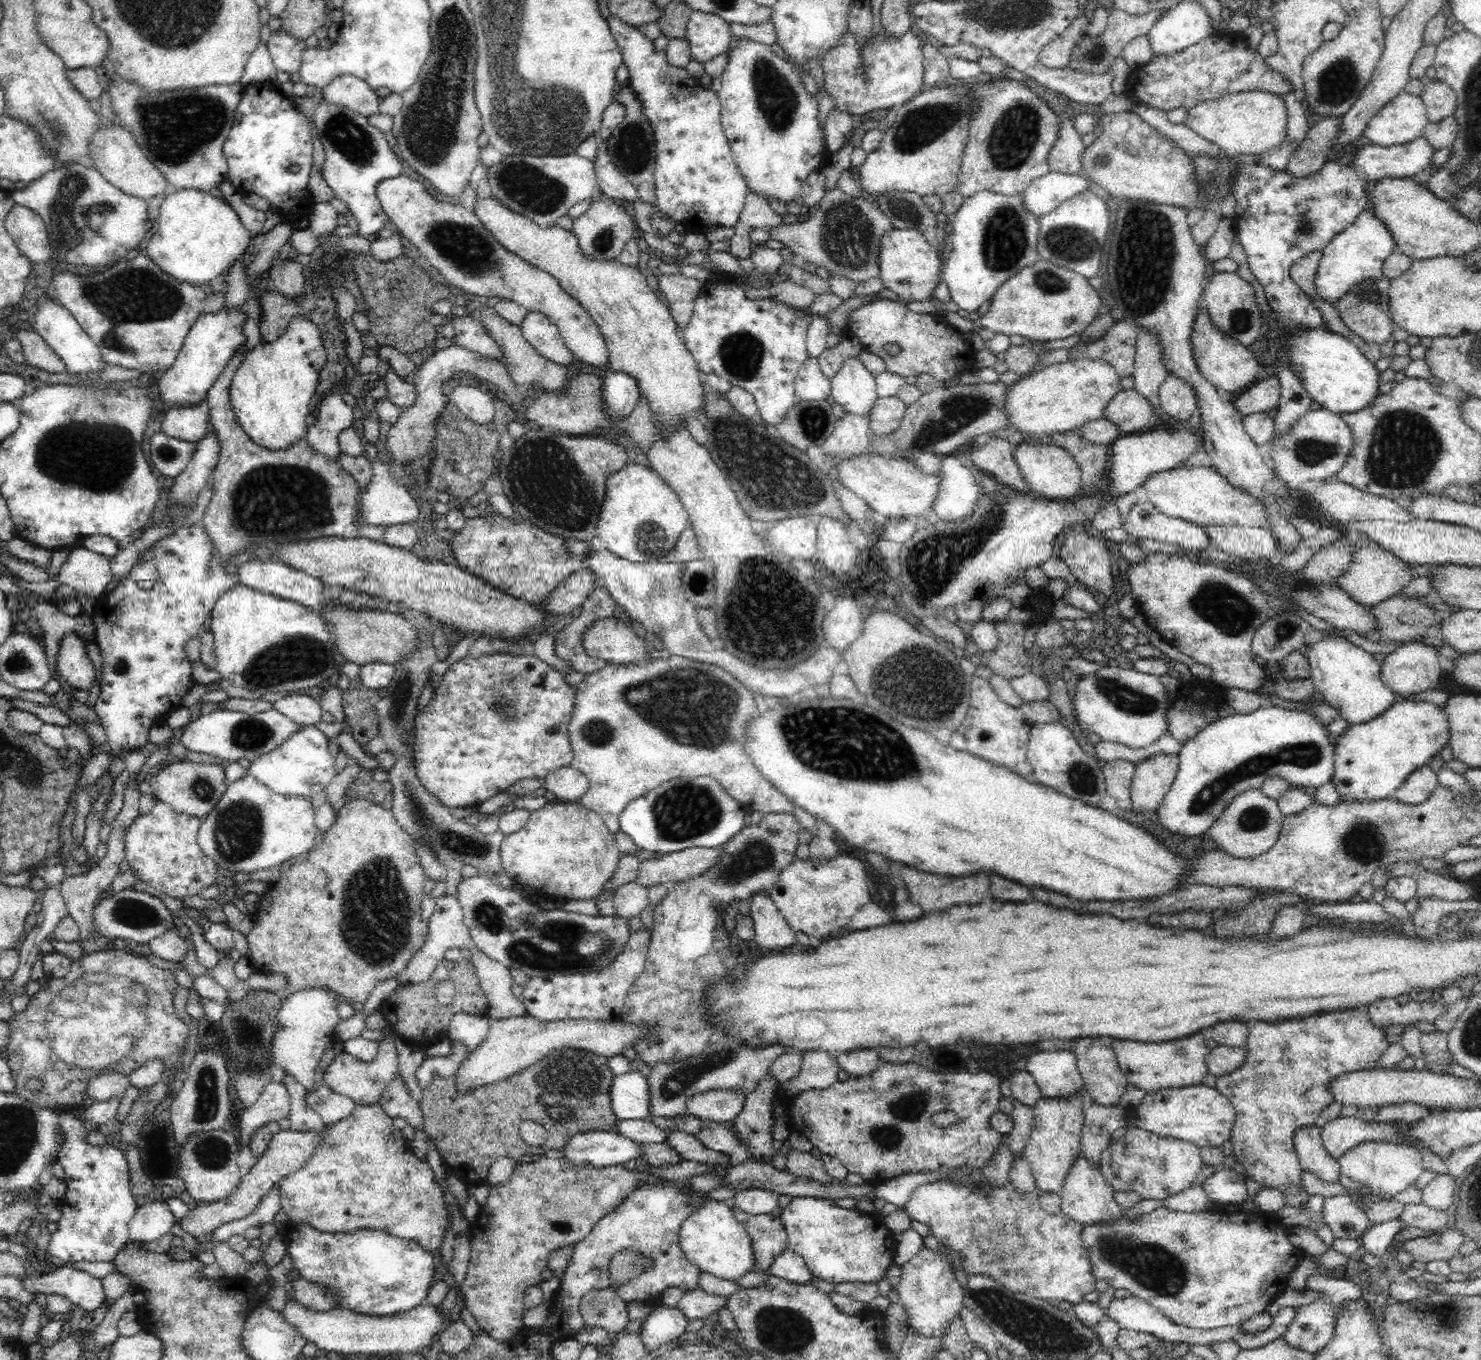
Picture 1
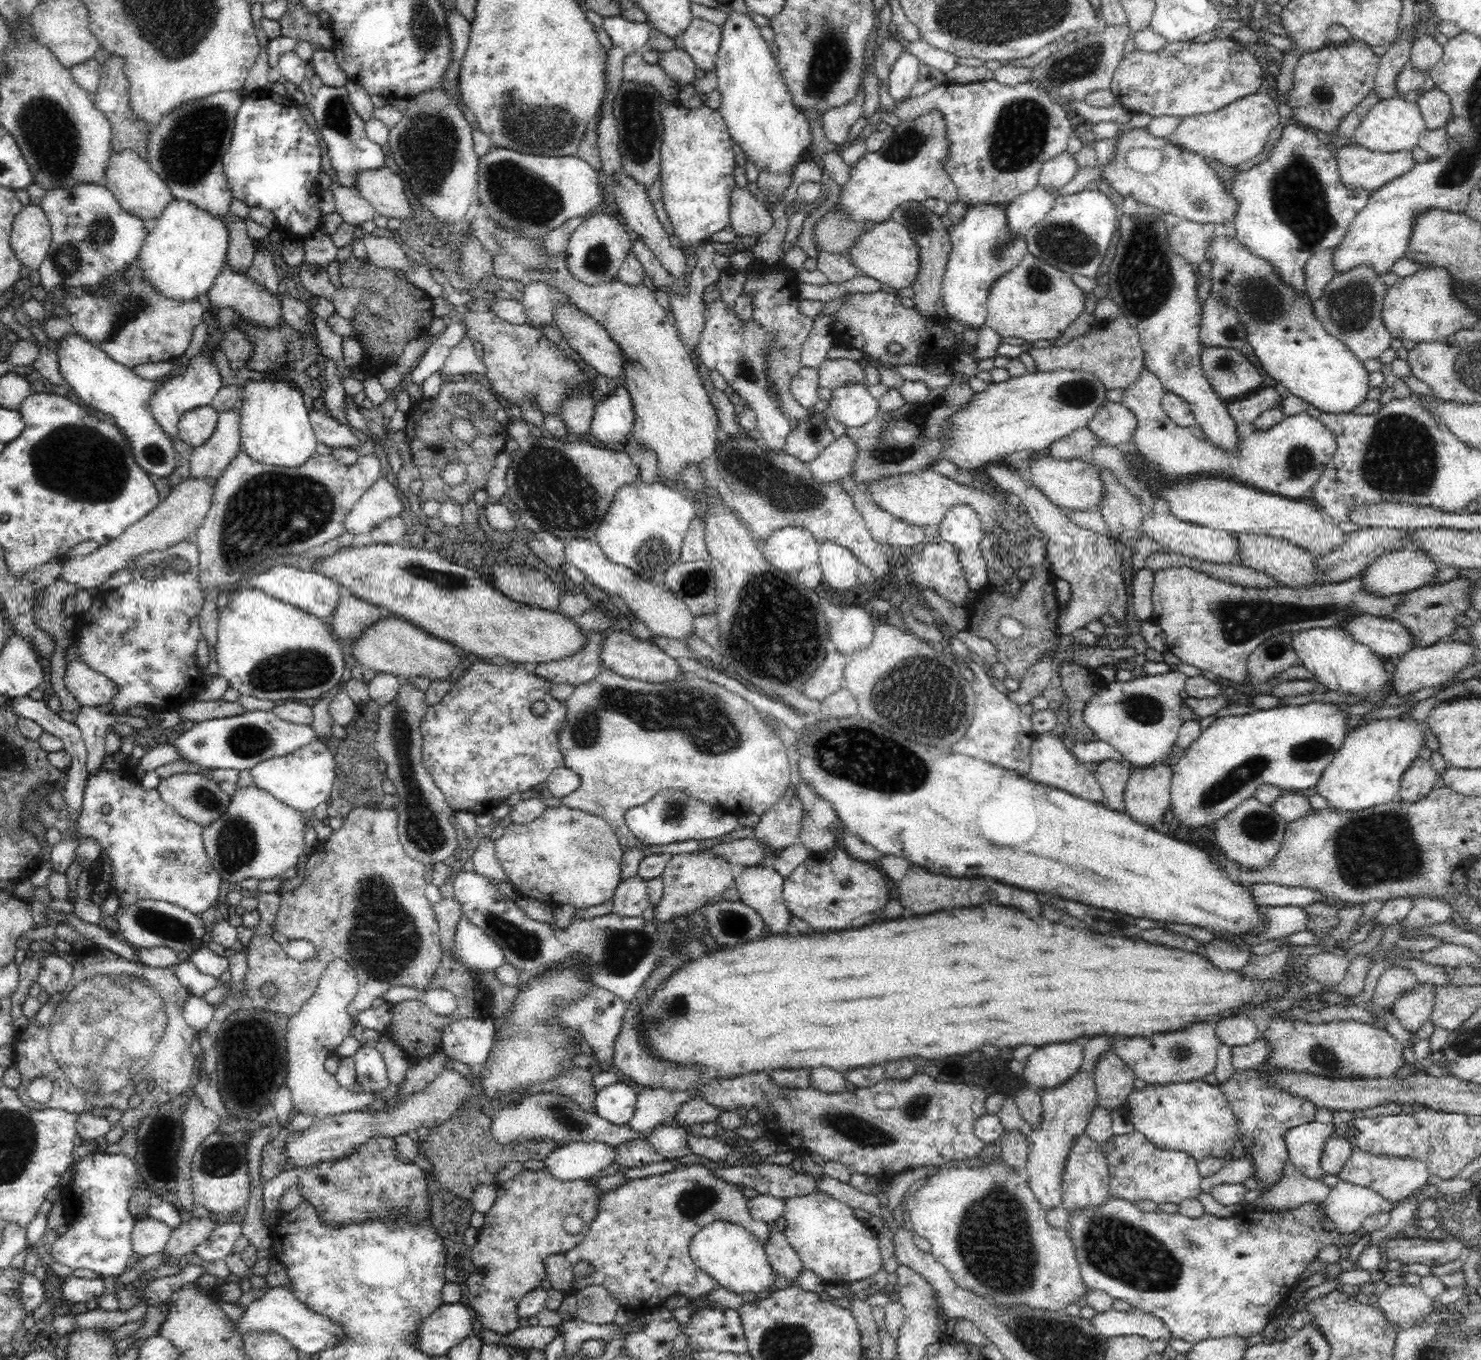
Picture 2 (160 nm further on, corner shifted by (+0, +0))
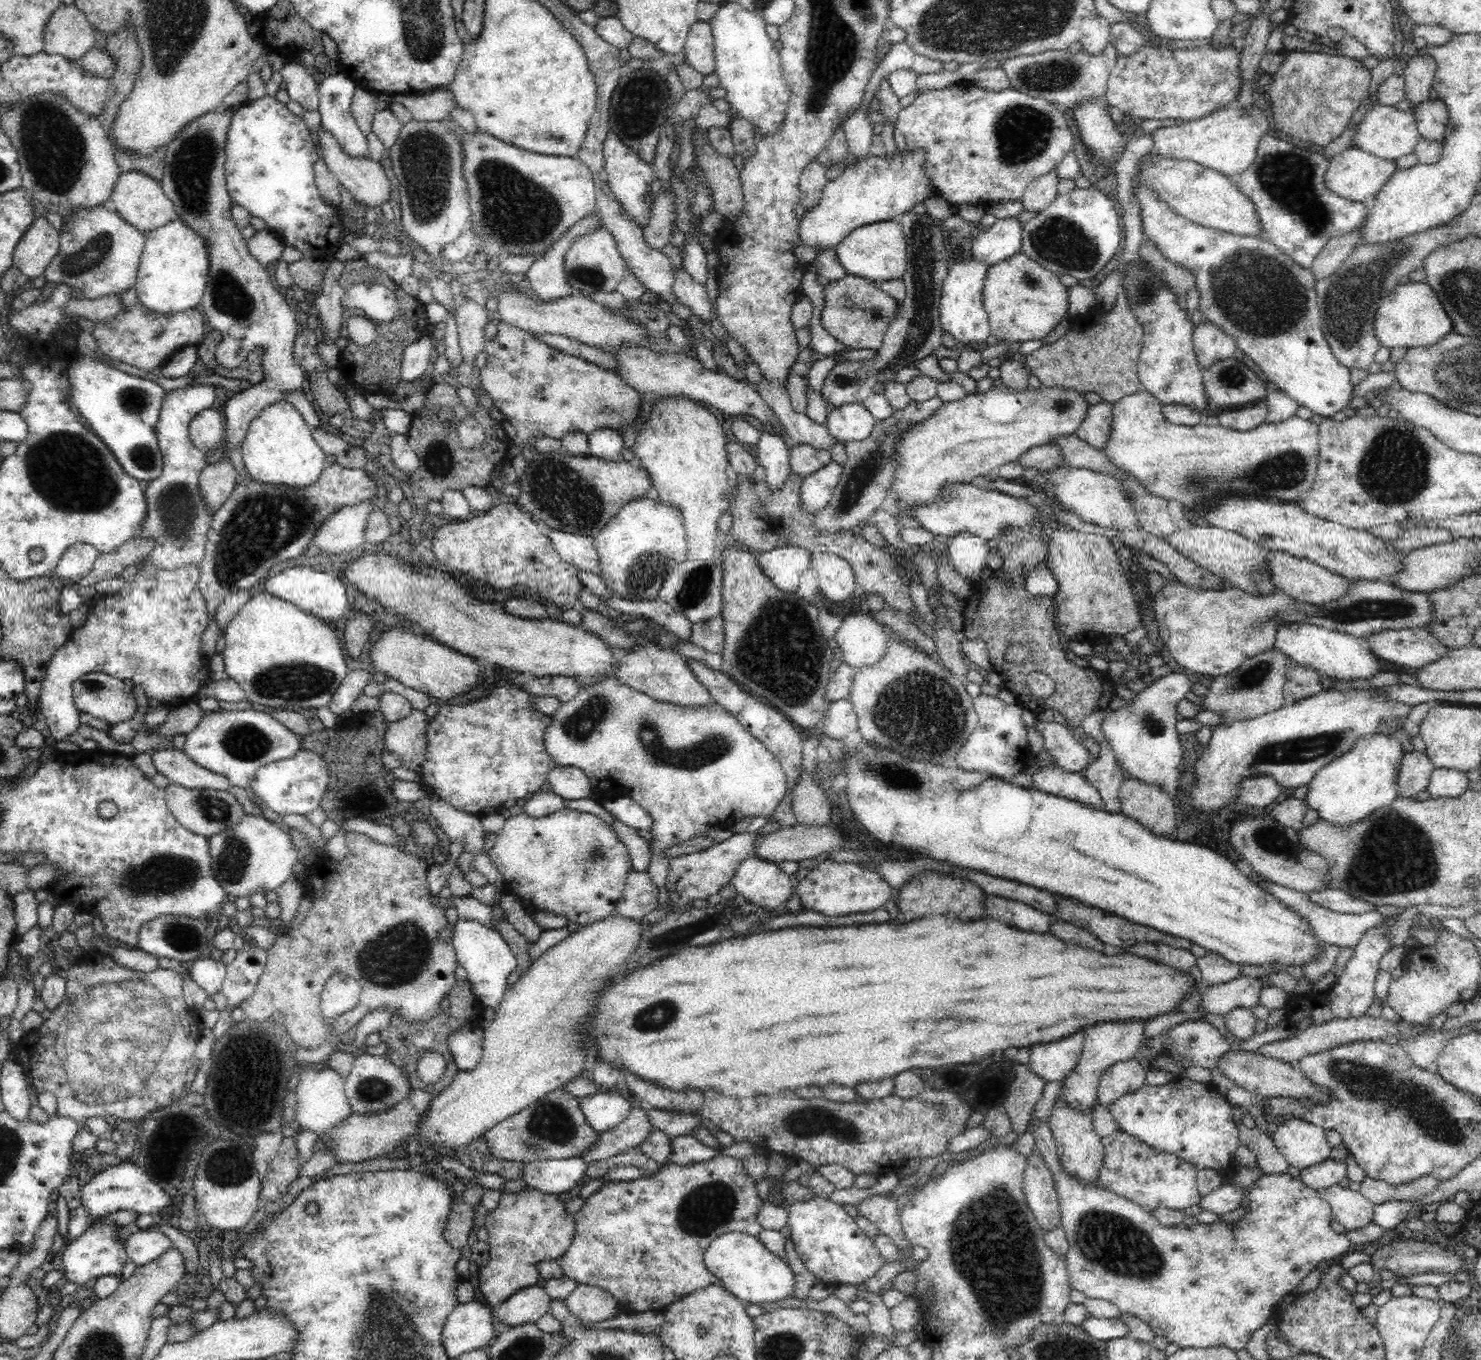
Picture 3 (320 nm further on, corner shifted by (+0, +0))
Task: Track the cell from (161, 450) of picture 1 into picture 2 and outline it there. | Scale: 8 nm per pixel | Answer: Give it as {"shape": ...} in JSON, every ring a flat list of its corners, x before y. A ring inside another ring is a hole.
{"shape":[[78,334,63,336,59,341,57,353,60,372,68,389,74,390,73,393,84,402,86,408,96,410,99,416,104,414,112,425,118,427,118,431,122,433,122,437,130,447,136,466,147,475,154,474,166,480,174,470,178,455,172,446,172,441,162,432,162,427,153,417,151,398,166,381,179,372,181,367,172,369,166,376,156,380,144,379,136,375,132,368,112,360,95,344,84,341]]}

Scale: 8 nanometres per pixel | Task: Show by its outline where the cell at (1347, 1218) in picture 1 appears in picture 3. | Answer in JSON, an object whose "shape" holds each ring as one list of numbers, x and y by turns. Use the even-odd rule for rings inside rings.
{"shape":[[1334,1185,1320,1191,1320,1196,1330,1205,1333,1212,1333,1220,1339,1222,1346,1230,1356,1230,1372,1223,1375,1210,1374,1204,1360,1194,1360,1191,1352,1191,1347,1185]]}

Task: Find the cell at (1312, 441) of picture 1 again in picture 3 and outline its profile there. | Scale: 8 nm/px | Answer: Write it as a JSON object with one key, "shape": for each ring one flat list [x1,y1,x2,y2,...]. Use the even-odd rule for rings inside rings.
{"shape":[[1141,389,1113,404,1108,440,1100,448,1108,463,1132,477,1148,495,1176,500,1190,509,1205,509,1212,503,1232,497,1298,501,1314,484,1319,456,1319,426,1297,415,1274,424,1264,422,1254,430,1238,432,1222,426,1175,425,1164,418,1160,401]]}

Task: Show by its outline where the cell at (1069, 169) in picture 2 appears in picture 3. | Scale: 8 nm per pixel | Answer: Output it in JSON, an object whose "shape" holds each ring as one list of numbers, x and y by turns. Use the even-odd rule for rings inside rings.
{"shape":[[1054,171,1050,174,1034,180,1022,194,1023,209,1032,214,1041,213,1056,198,1056,188,1059,179]]}

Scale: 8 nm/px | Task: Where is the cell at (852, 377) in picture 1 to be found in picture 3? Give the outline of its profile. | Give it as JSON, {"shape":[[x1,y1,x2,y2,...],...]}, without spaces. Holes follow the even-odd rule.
{"shape":[[854,403,830,409,826,427,833,438,846,444,865,441,876,423,877,420,861,403]]}

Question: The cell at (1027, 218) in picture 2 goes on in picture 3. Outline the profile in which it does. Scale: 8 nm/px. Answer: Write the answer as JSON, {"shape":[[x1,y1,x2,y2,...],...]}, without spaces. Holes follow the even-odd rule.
{"shape":[[1016,217,996,219,986,230,972,237,972,259,988,266,1021,251,1022,227]]}

